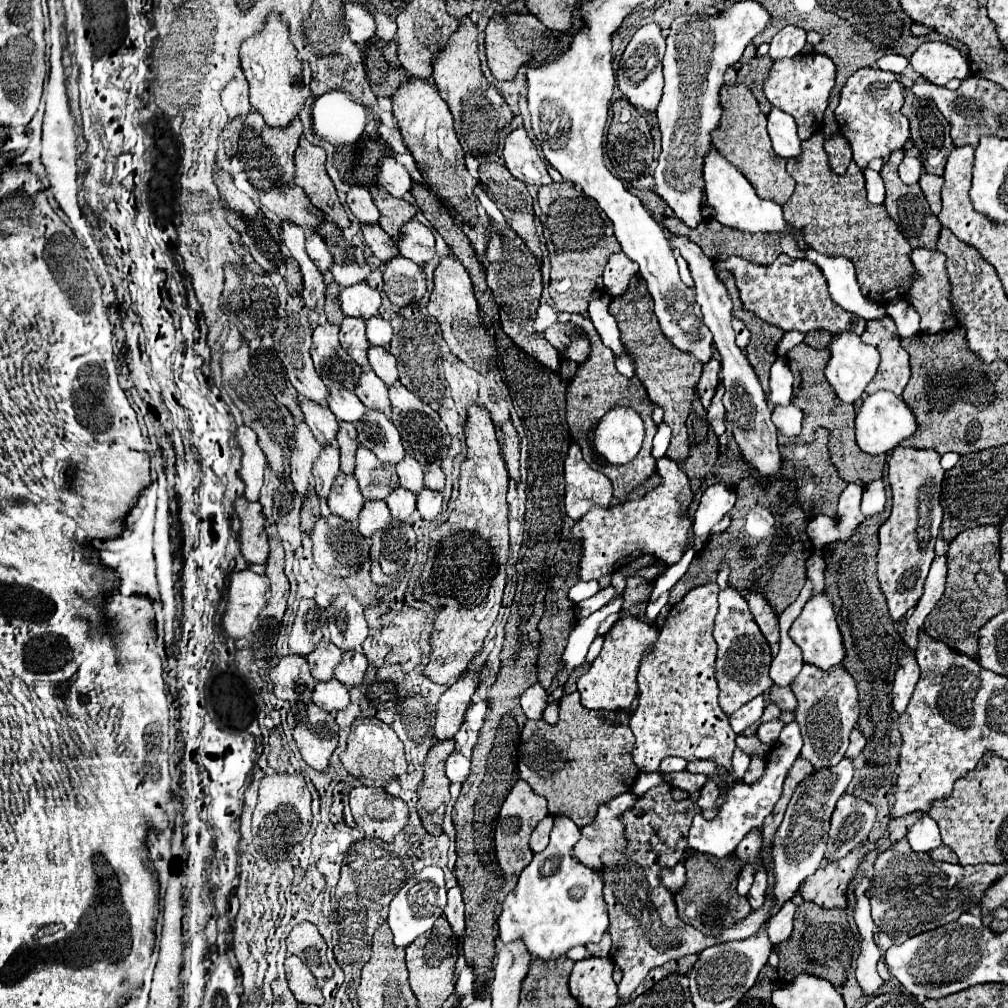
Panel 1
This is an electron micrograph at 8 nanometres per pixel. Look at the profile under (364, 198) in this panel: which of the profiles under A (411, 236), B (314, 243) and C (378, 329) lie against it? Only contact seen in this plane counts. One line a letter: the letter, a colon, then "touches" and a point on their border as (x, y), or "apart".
A: apart
B: apart
C: apart

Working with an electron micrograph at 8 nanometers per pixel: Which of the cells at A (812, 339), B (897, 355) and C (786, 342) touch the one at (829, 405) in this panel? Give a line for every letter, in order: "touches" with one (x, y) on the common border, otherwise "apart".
A: touches (814, 346)
B: apart
C: touches (793, 347)

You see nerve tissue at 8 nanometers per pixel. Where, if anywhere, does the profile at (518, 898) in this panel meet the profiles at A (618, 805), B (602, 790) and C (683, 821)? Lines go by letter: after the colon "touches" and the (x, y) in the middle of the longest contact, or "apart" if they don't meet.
A: touches (580, 860)
B: touches (569, 818)
C: touches (605, 902)

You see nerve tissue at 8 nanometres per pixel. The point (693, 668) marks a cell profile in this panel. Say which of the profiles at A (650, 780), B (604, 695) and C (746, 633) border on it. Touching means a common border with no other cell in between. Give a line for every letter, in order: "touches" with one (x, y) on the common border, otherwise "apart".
A: touches (650, 772)
B: touches (642, 660)
C: touches (716, 656)

